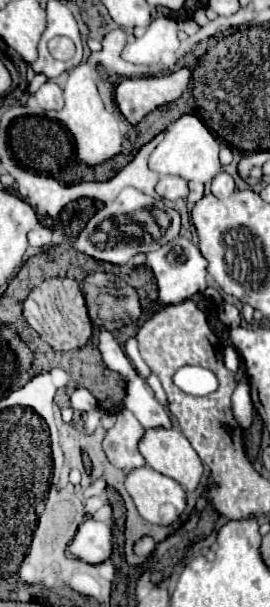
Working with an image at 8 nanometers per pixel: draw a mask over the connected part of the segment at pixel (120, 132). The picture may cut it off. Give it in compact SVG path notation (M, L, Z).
M82 63L70 71L64 99L64 109L50 111L50 119L58 119L58 123L62 123L72 133L78 151L78 163L84 163L86 167L102 165L122 151L122 141L128 138L130 125L124 117L122 119L122 114L114 103L107 106L102 101L94 80L94 67L90 63Z

